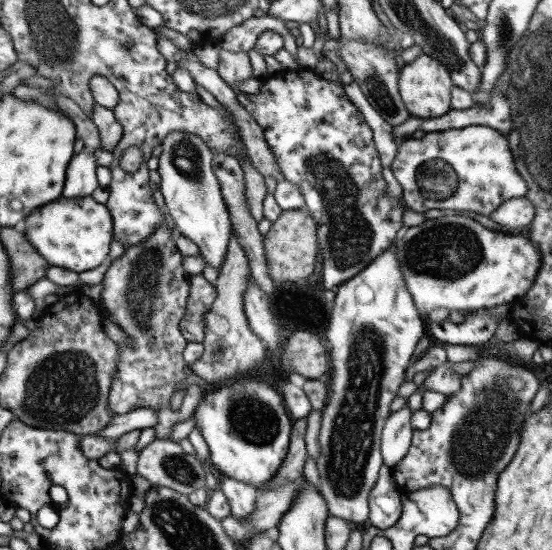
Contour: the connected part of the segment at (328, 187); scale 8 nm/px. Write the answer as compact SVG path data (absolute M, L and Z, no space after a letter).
M302 67L292 71L278 69L276 73L261 76L260 81L258 94L238 92L236 99L263 132L263 139L281 176L300 188L304 209L316 222L317 247L322 257L322 285L336 293L340 283L360 273L374 257L391 246L404 229L400 219L405 208L399 198L386 194L370 127L344 95L342 84L326 81L318 69Z

